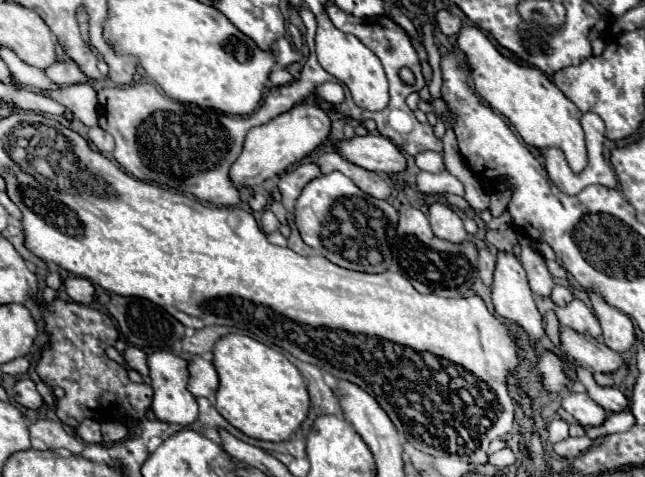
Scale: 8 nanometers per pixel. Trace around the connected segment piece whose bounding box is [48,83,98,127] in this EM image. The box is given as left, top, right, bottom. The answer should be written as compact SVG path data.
M78 83L78 85L64 87L60 93L54 91L48 95L54 97L58 103L62 103L66 109L70 109L74 117L78 117L86 127L94 127L98 123L98 113L96 113L98 99L92 85Z

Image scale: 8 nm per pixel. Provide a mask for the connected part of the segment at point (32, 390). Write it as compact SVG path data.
M20 379L14 385L14 399L16 399L16 403L20 403L22 407L28 407L28 409L40 409L44 405L32 379Z

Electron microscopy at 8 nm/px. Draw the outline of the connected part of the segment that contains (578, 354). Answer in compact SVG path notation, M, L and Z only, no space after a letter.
M560 329L560 339L568 355L592 371L616 373L620 367L624 367L624 359L604 343L598 343L594 337L576 333L572 329Z

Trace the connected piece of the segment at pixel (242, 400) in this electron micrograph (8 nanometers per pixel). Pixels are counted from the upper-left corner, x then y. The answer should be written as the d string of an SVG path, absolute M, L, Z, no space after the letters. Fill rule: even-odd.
M228 333L220 337L212 353L212 363L220 377L216 391L218 413L248 437L262 441L286 441L306 419L310 409L308 391L300 371L282 353L242 333Z

